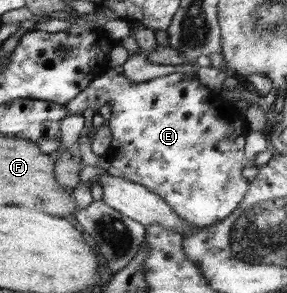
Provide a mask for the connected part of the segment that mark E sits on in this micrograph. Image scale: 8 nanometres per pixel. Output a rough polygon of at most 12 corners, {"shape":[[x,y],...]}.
{"shape":[[109,67],[64,105],[111,112],[107,172],[188,226],[249,190],[242,112],[195,74]]}

